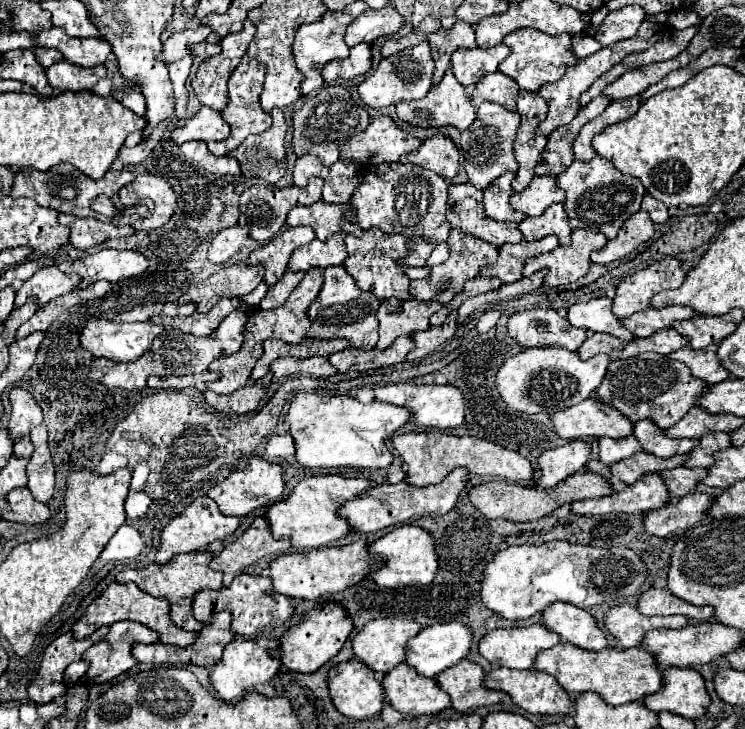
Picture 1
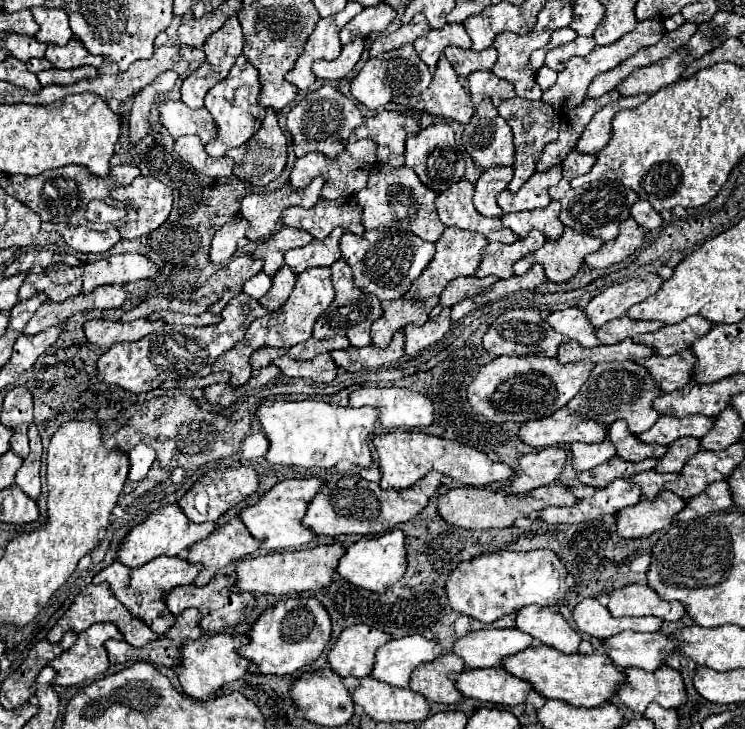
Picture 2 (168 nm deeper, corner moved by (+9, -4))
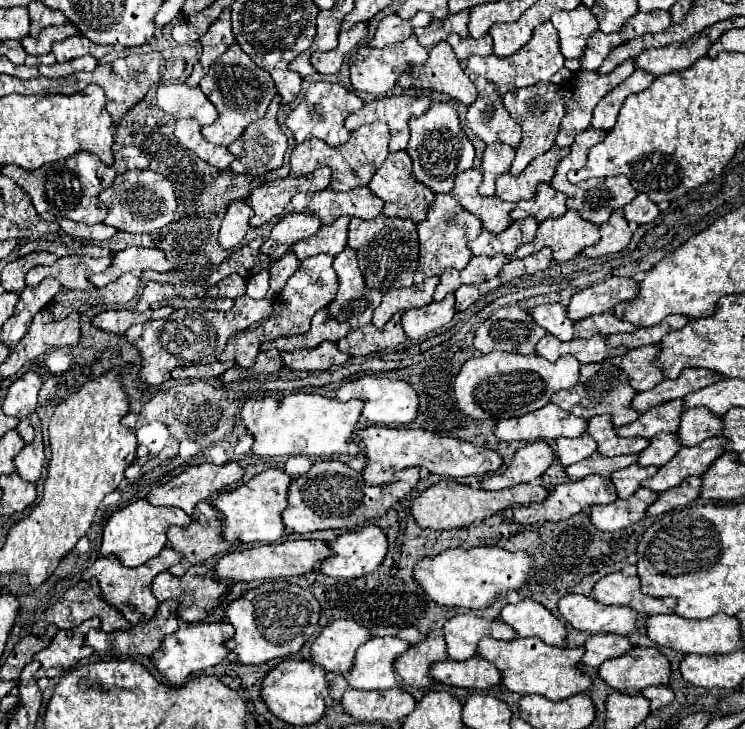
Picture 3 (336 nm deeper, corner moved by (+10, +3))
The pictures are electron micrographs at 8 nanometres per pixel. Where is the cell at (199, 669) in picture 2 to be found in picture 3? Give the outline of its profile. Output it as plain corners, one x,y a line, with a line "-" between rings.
230,622
190,624
188,628
180,628
174,634
166,636
162,646
160,646
160,650
154,652
152,660
154,660
156,668
160,670
160,674
168,678
170,684
182,686
190,674
206,670
206,668
212,668
212,666
218,666
218,664
222,664
222,660
228,658
230,650
226,650
224,642
232,636
232,632
234,630
232,630

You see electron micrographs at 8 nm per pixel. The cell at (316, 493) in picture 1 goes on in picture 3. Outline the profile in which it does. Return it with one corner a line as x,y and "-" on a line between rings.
270,468
258,476
254,476
250,482
224,492
216,498
212,498
212,504
224,514
224,538
228,542
282,542
288,532
282,522
282,512
288,506
288,488
290,488
292,476
286,474
282,468

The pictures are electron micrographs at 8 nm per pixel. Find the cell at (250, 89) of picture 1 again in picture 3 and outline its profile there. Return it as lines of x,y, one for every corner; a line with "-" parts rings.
236,42
228,48
228,52
222,58
218,58
210,66
210,72
200,80
200,88
220,114
214,124
202,128
202,136
216,146
228,146
230,142
238,140
246,126
264,116
270,100
276,96
270,74
262,70
254,60
250,60

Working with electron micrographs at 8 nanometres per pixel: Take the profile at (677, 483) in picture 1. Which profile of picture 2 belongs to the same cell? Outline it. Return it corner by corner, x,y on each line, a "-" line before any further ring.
643,471
643,473
637,473
635,477
631,477
631,481
635,485
639,485
641,493
643,493
643,499
653,499
657,497
657,493
663,489
663,485
667,483
667,477
665,473
657,473
657,471

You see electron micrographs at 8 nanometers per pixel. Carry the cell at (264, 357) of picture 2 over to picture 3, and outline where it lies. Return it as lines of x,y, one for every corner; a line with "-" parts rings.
324,310
316,312
314,320
312,320
312,326
306,334
300,334
300,336
288,336
288,338
276,338
276,340
270,340
270,342
262,342
262,352
266,350
286,350
286,352
292,352
292,350
298,350
298,348
314,348
318,344
322,344
324,340
330,340
330,342
338,342
342,336
346,336
350,332
350,326
346,324
340,324
336,320
332,320

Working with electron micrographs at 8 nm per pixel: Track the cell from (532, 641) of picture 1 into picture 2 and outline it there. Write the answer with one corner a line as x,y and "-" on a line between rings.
479,629
459,637
453,651
469,669
501,667
503,657
515,655
533,645
533,637
519,629

